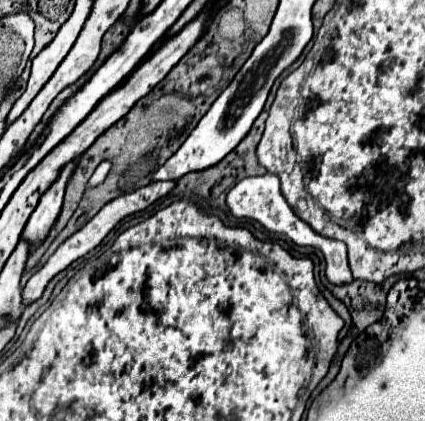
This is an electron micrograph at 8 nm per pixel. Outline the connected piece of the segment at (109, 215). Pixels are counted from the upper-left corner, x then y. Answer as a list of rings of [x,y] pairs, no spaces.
[[[159,181],[159,183],[149,183],[147,187],[141,187],[141,189],[137,189],[137,191],[133,191],[133,193],[127,193],[127,195],[121,195],[121,197],[117,197],[117,199],[113,199],[113,201],[109,201],[85,227],[81,227],[77,233],[73,233],[67,241],[63,241],[59,247],[57,247],[57,251],[47,259],[47,263],[37,271],[37,273],[33,273],[31,275],[31,279],[27,281],[27,285],[23,287],[23,291],[21,291],[21,297],[23,297],[23,303],[21,303],[21,309],[25,309],[25,307],[29,307],[31,303],[35,303],[37,299],[41,299],[41,295],[43,295],[43,291],[45,291],[45,287],[49,285],[49,281],[55,277],[55,275],[59,275],[61,271],[65,271],[73,261],[77,261],[79,257],[83,257],[85,253],[89,253],[91,249],[95,249],[103,239],[105,239],[105,235],[123,219],[123,217],[127,217],[127,215],[133,215],[133,213],[137,213],[137,211],[143,211],[143,209],[147,209],[149,205],[153,205],[159,197],[163,197],[163,195],[167,195],[171,189],[175,187],[175,181]]]

